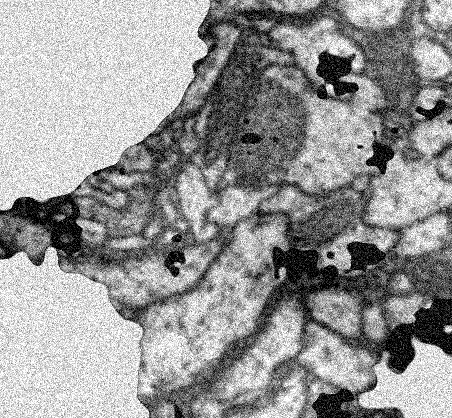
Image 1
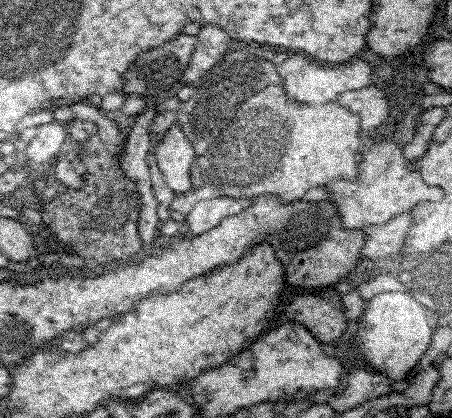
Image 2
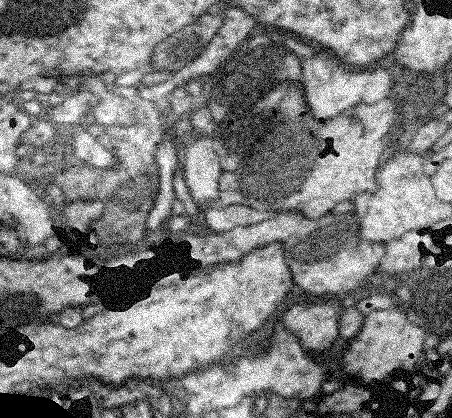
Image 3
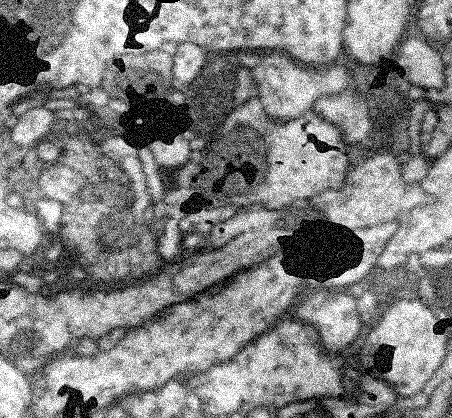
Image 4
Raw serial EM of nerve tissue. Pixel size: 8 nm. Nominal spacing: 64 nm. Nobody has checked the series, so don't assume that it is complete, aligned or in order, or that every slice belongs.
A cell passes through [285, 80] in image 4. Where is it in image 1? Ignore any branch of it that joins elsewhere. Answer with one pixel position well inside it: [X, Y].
[311, 46]

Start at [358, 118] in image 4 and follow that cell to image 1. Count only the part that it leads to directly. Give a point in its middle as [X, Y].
[368, 94]

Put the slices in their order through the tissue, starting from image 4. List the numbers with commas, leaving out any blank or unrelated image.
4, 2, 3, 1

